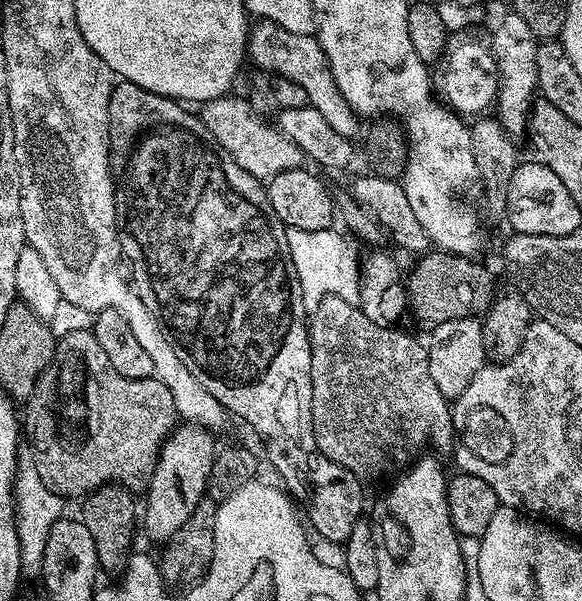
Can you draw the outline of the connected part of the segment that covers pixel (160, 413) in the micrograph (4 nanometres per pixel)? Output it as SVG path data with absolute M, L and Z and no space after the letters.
M90 328L71 329L56 340L53 359L39 374L39 382L26 398L25 405L27 414L24 417L22 414L21 429L25 434L25 445L31 448L30 459L37 467L37 475L41 475L41 483L64 499L82 499L109 484L122 485L128 491L146 490L153 479L163 442L177 425L169 387L156 376L125 379L125 375L117 375Z

